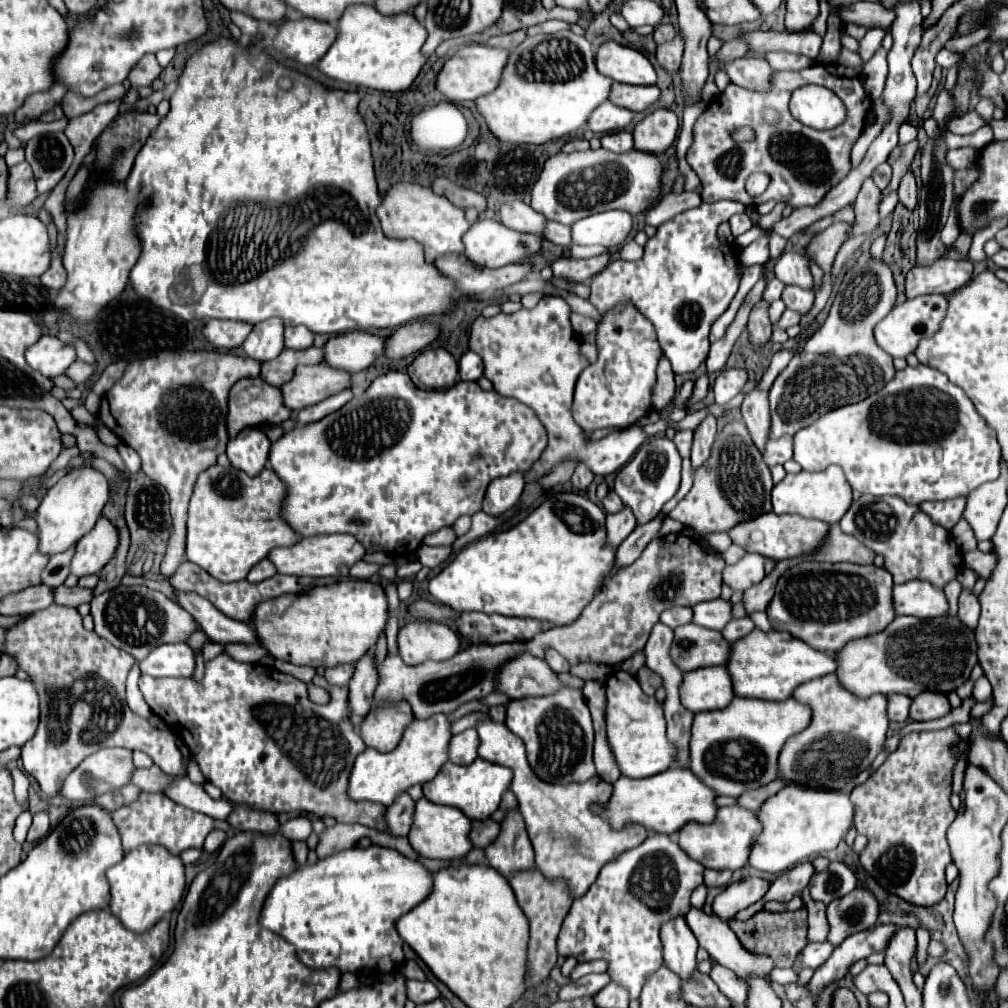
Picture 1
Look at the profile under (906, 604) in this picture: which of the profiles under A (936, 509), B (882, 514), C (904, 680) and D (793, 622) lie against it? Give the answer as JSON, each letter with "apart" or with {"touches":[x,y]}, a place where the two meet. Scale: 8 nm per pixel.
{"A":"apart","B":{"touches":[920,579]},"C":{"touches":[922,618]},"D":{"touches":[892,600]}}

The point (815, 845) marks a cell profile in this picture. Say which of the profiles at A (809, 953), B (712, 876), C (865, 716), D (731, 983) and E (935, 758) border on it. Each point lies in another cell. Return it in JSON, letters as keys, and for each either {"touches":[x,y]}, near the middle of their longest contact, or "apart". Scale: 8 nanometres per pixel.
{"A":"apart","B":"apart","C":{"touches":[818,788]},"D":"apart","E":{"touches":[855,808]}}

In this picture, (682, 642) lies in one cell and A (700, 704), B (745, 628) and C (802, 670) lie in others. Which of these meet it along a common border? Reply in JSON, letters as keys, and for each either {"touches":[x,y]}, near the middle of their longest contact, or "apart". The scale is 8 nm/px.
{"A":{"touches":[705,666]},"B":{"touches":[726,638]},"C":{"touches":[730,656]}}

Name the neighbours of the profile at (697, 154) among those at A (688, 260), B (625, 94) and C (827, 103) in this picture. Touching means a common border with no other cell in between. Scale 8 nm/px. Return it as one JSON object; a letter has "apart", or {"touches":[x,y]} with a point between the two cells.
{"A":{"touches":[726,199]},"B":"apart","C":{"touches":[811,126]}}

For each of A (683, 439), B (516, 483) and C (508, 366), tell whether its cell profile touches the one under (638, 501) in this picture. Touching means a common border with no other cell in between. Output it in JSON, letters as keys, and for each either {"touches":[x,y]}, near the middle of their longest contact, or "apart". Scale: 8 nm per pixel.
{"A":{"touches":[677,448]},"B":"apart","C":{"touches":[631,458]}}

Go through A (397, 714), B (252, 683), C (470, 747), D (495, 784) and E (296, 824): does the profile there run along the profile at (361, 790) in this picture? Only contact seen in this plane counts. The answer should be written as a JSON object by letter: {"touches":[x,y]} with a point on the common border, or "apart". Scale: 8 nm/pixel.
{"A":{"touches":[398,743]},"B":{"touches":[347,783]},"C":{"touches":[447,749]},"D":{"touches":[436,773]},"E":"apart"}

